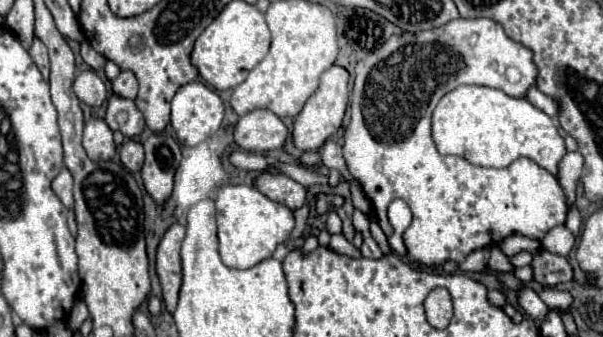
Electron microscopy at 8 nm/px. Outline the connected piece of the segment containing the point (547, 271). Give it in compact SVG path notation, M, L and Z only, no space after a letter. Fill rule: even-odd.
M539 250L533 254L531 270L533 270L533 280L547 288L573 280L573 266L567 262L567 258L551 254L547 250Z

